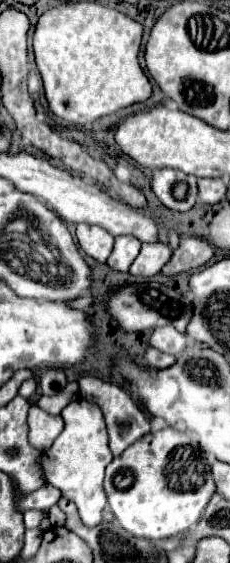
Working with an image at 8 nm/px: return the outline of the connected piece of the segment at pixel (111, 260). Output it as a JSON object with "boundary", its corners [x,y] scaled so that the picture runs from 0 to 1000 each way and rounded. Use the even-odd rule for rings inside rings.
{"boundary":[[[517,419],[517,423],[500,423],[500,437],[491,437],[483,455],[465,458],[465,469],[500,480],[552,483],[604,451],[604,440],[613,440],[613,430],[596,423]]]}

